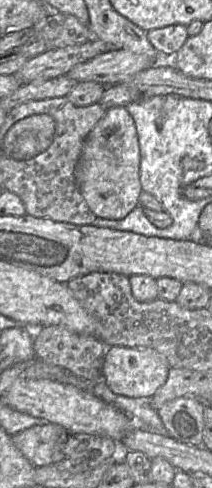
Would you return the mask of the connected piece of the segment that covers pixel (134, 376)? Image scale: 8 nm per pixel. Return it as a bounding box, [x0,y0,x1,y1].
[102,346,170,399]

